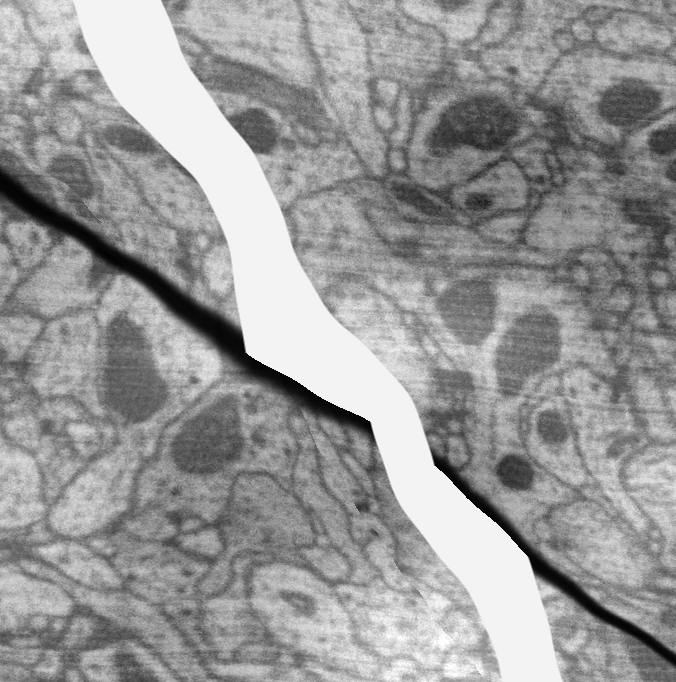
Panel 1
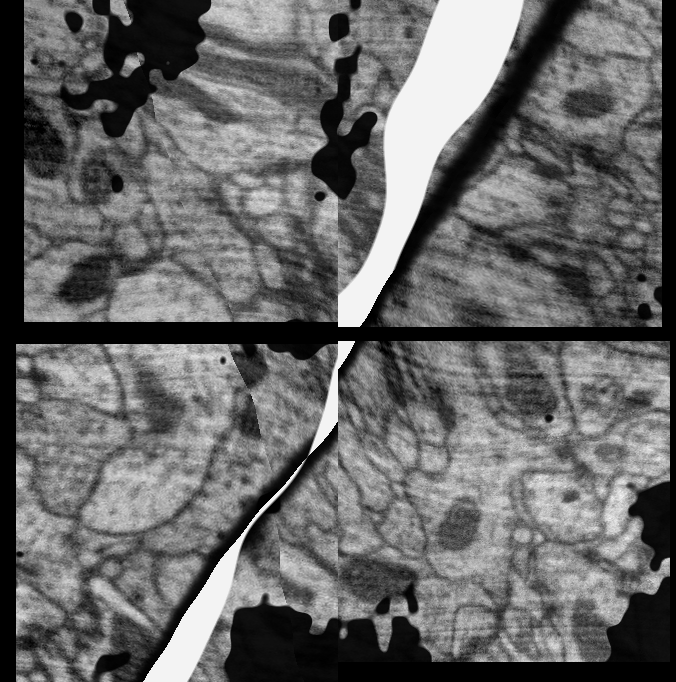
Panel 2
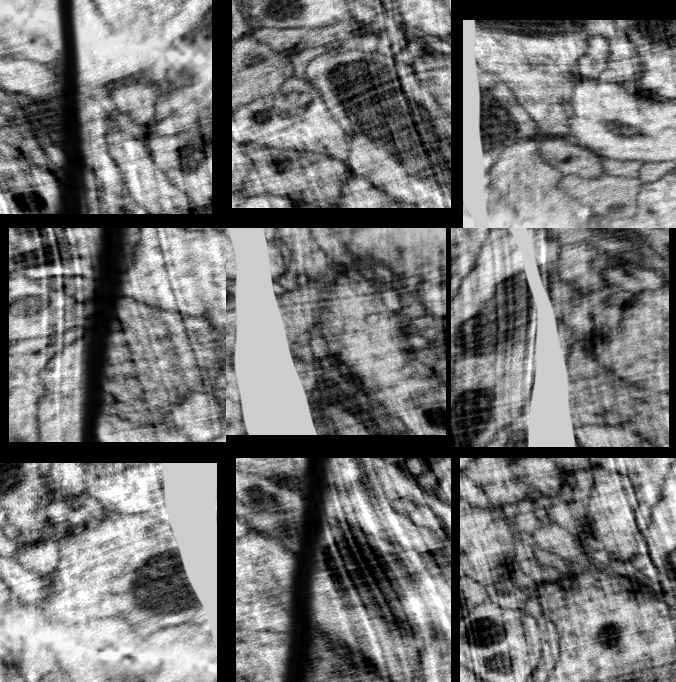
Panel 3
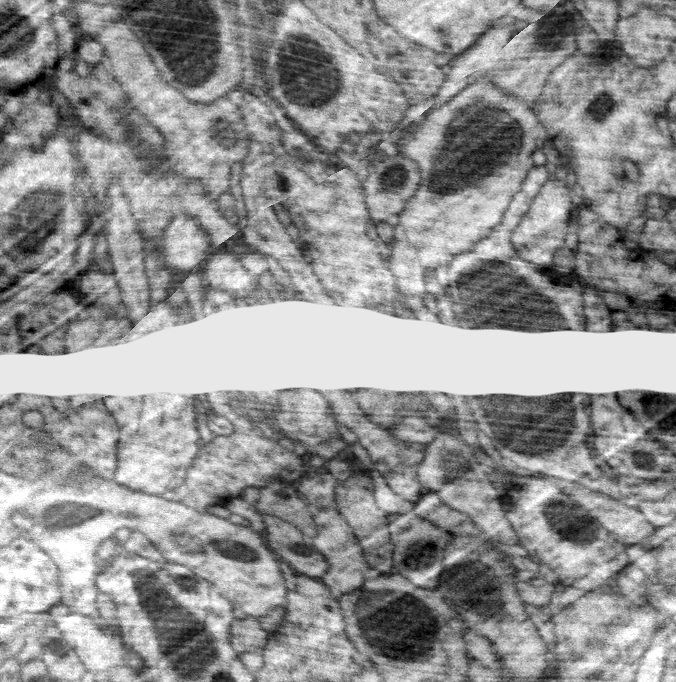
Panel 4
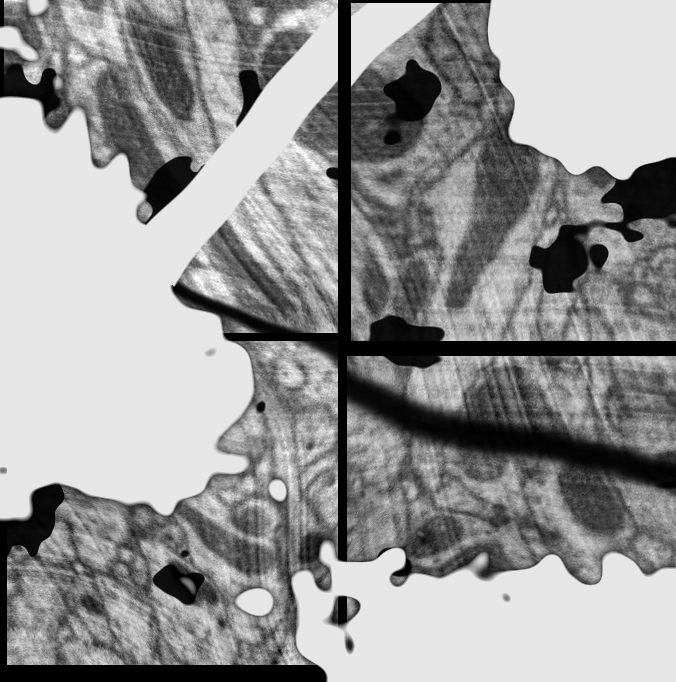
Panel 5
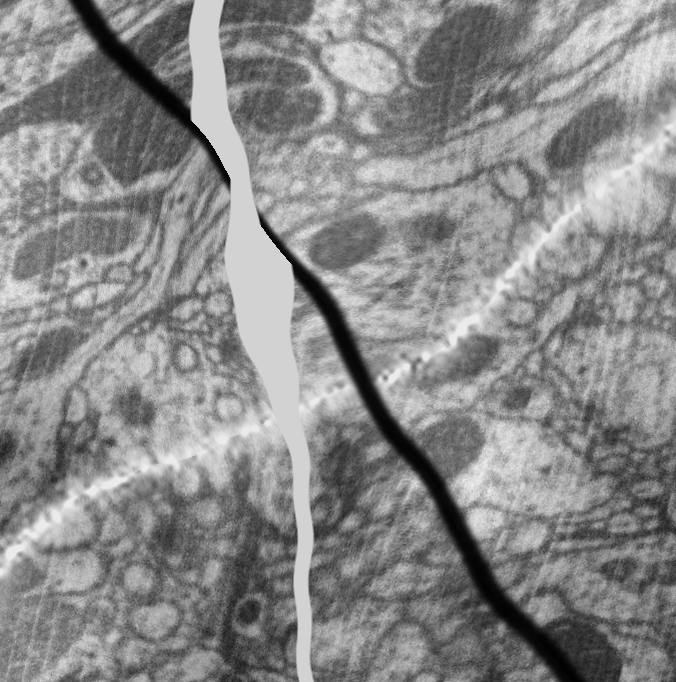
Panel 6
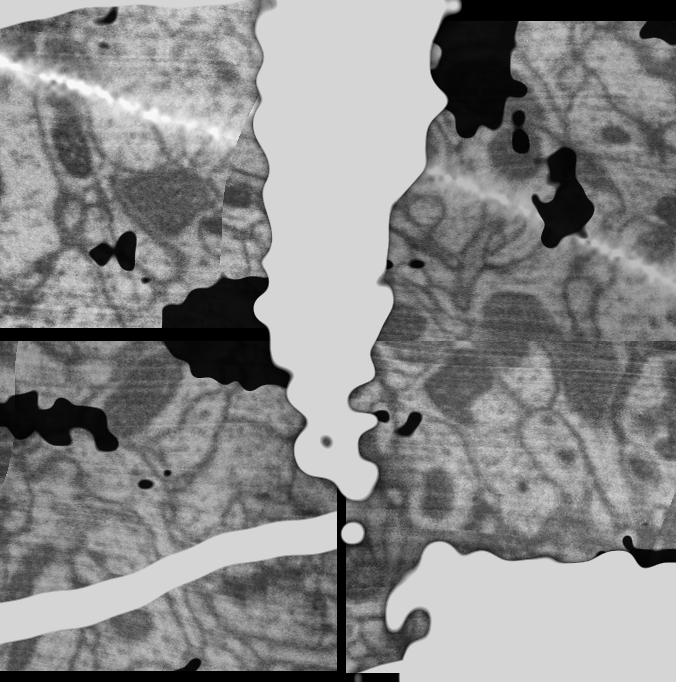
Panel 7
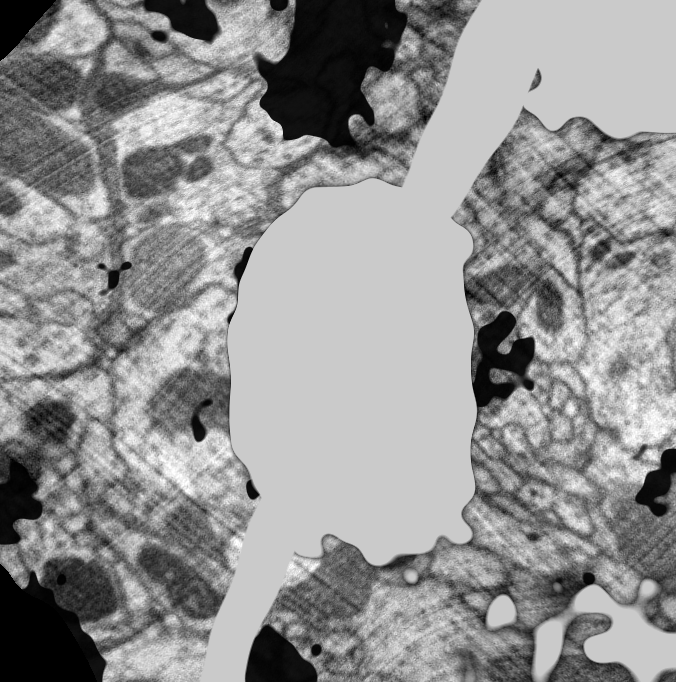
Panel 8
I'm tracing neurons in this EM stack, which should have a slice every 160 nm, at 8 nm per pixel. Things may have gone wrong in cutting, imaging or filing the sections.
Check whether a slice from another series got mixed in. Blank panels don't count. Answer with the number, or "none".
6

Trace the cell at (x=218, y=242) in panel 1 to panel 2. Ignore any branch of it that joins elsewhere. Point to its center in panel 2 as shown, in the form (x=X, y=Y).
(x=262, y=201)

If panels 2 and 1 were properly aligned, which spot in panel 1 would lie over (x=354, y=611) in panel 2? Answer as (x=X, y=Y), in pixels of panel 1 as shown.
(x=348, y=637)

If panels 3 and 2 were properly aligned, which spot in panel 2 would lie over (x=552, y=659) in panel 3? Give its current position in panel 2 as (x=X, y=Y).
(x=639, y=112)

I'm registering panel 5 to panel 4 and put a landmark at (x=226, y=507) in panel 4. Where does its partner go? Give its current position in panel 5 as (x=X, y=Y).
(x=274, y=511)

